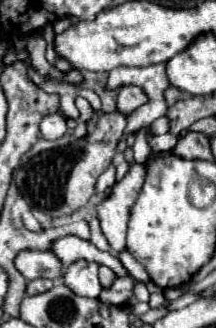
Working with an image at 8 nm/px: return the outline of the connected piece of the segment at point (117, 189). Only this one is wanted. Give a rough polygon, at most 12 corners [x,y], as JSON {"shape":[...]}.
{"shape":[[144,166],[126,176],[96,206],[112,250],[126,248],[130,208],[144,184]]}

